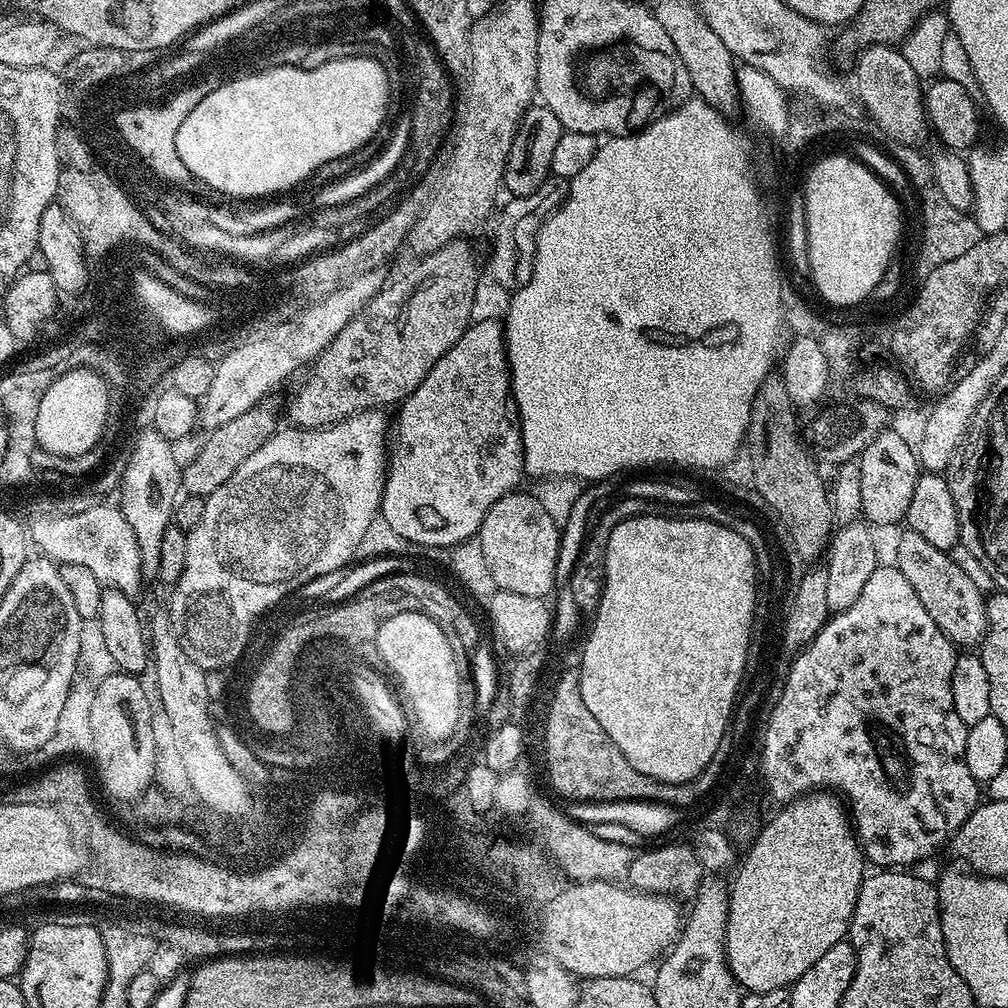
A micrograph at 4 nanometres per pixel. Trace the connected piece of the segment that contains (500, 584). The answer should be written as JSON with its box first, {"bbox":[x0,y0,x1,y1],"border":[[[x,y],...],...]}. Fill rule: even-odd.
{"bbox":[478,490,562,598],"border":[[[517,490],[498,498],[482,522],[478,539],[486,570],[492,568],[489,579],[497,589],[513,591],[526,598],[552,596],[555,589],[555,568],[562,555],[562,528],[546,512],[542,502],[531,491]],[[520,512],[528,512],[528,532],[520,532]]]}

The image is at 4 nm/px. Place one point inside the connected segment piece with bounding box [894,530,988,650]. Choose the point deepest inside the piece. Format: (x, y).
(947, 589)

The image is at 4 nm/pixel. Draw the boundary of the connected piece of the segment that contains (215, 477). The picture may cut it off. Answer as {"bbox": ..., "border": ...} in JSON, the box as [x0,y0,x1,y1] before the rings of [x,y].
{"bbox":[181,404,278,497],"border":[[[259,404],[237,418],[222,424],[218,429],[209,431],[208,437],[201,446],[196,458],[181,471],[181,487],[189,496],[207,497],[214,490],[233,477],[246,458],[264,445],[278,430],[276,414],[266,405]]]}

